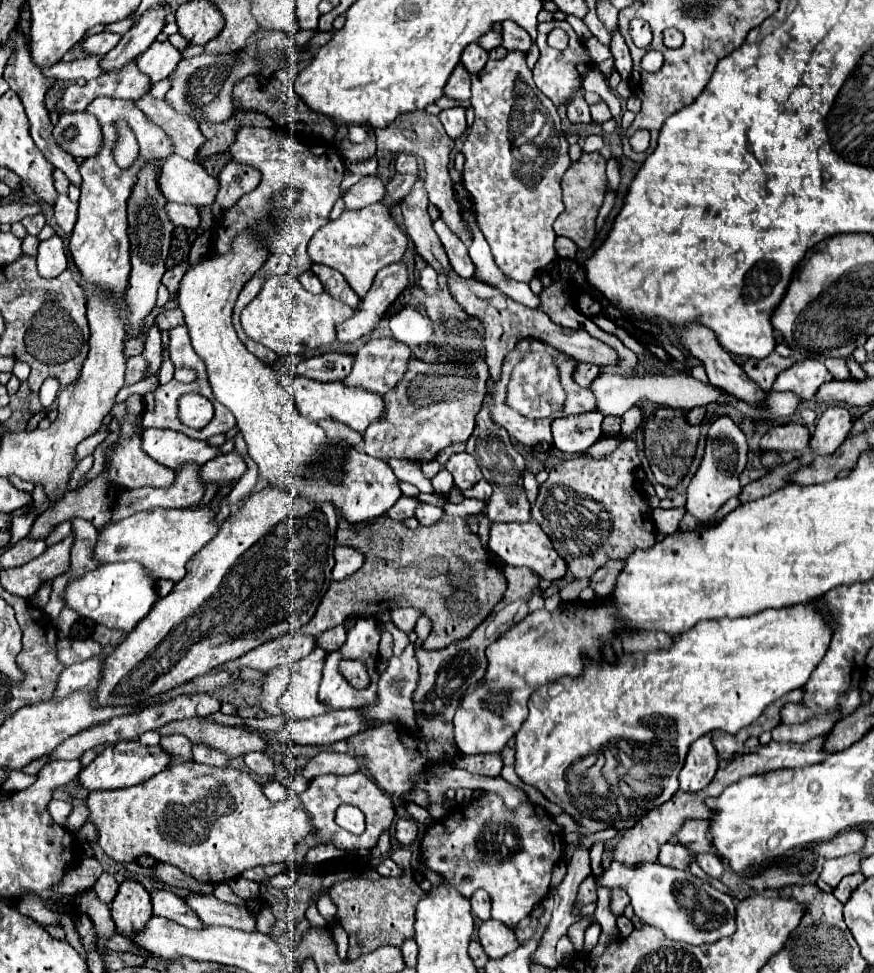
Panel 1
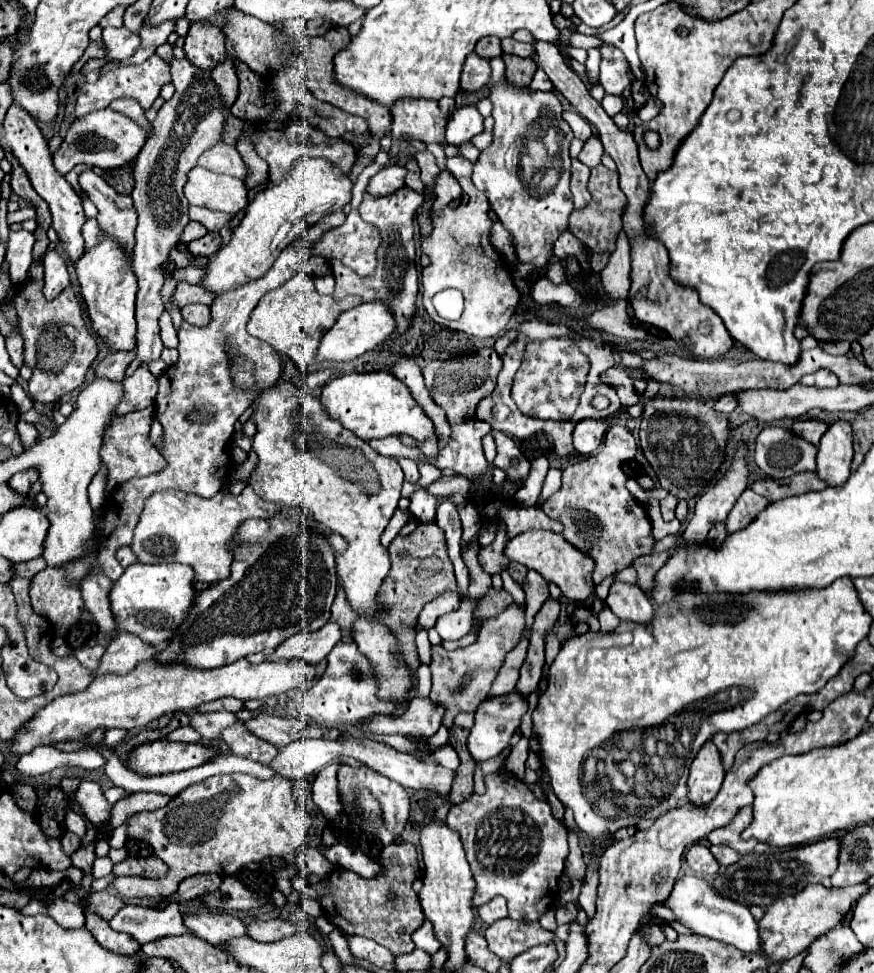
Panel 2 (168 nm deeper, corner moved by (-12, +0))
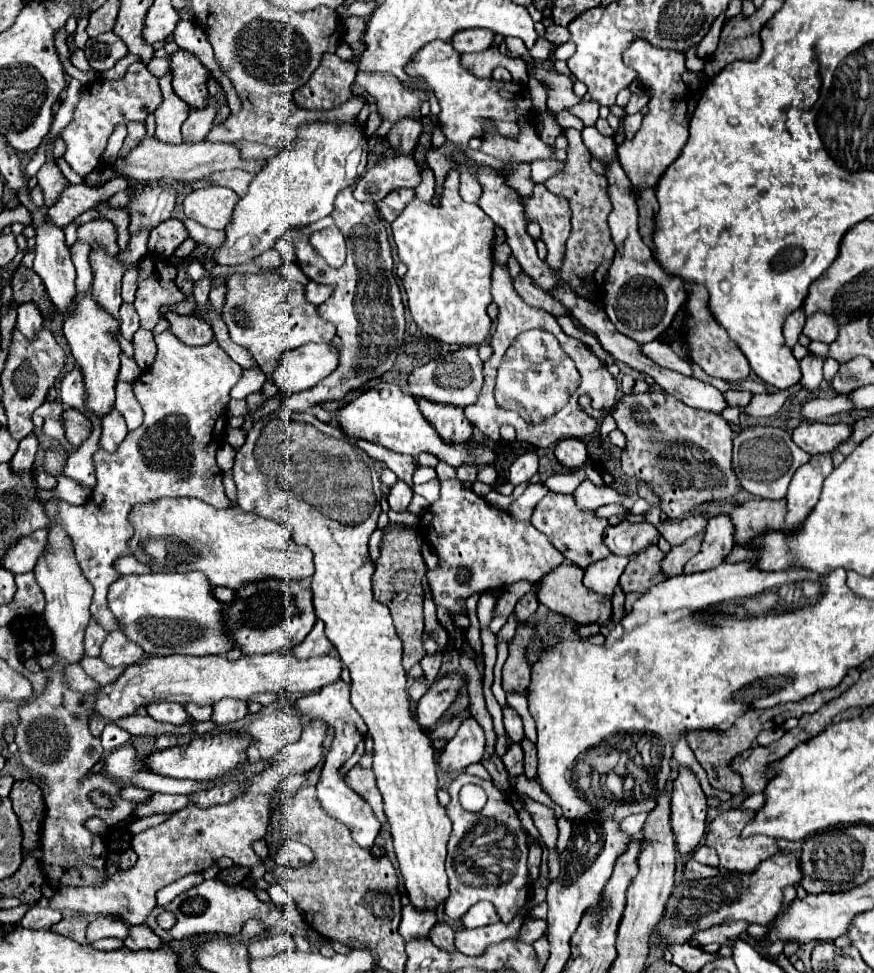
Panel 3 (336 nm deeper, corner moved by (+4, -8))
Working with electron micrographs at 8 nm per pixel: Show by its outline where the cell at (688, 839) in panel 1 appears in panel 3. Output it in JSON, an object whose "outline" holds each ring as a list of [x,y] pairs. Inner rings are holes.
{"outline":[[[730,809],[730,811],[720,813],[708,825],[706,845],[714,847],[718,851],[720,867],[724,867],[726,871],[740,871],[740,873],[748,873],[752,869],[756,871],[756,867],[764,859],[770,859],[772,855],[778,855],[782,851],[780,845],[776,843],[776,839],[768,839],[766,835],[750,835],[748,839],[744,839],[740,835],[740,831],[744,829],[744,823],[748,823],[748,819],[752,819],[752,815],[754,815],[754,811],[748,811],[748,809]]]}

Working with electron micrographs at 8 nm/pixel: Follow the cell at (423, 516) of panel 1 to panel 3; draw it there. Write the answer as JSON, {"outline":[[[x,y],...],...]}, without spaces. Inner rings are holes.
{"outline":[[[396,481],[392,487],[390,487],[390,495],[388,495],[388,503],[390,503],[390,509],[392,511],[406,511],[408,503],[412,501],[412,489],[410,485],[406,485],[404,481]]]}

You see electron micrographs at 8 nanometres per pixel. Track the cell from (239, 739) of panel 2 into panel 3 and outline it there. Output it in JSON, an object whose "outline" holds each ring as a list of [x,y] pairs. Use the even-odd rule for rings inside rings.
{"outline":[[[132,715],[128,719],[120,719],[120,723],[116,723],[118,727],[130,731],[132,735],[160,735],[160,733],[176,733],[176,735],[184,735],[184,733],[192,733],[190,723],[186,725],[166,725],[166,723],[158,723],[152,717],[140,717],[140,715]]]}

